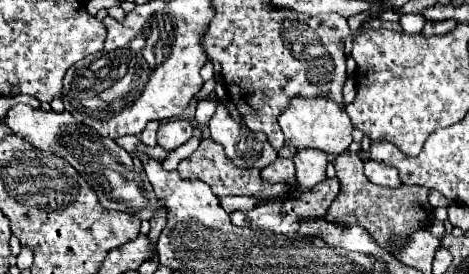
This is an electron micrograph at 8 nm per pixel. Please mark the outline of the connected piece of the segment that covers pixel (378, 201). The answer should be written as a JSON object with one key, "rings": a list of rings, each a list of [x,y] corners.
{"rings":[[[343,152],[337,158],[333,158],[333,166],[337,170],[337,178],[341,182],[341,192],[333,200],[333,204],[327,210],[327,220],[337,220],[339,224],[357,224],[363,226],[373,238],[377,238],[377,244],[381,244],[385,250],[391,250],[393,242],[403,242],[409,234],[409,228],[427,228],[433,222],[433,208],[427,202],[427,188],[425,186],[399,186],[399,188],[381,188],[377,184],[369,184],[363,174],[363,160],[359,154]]]}

